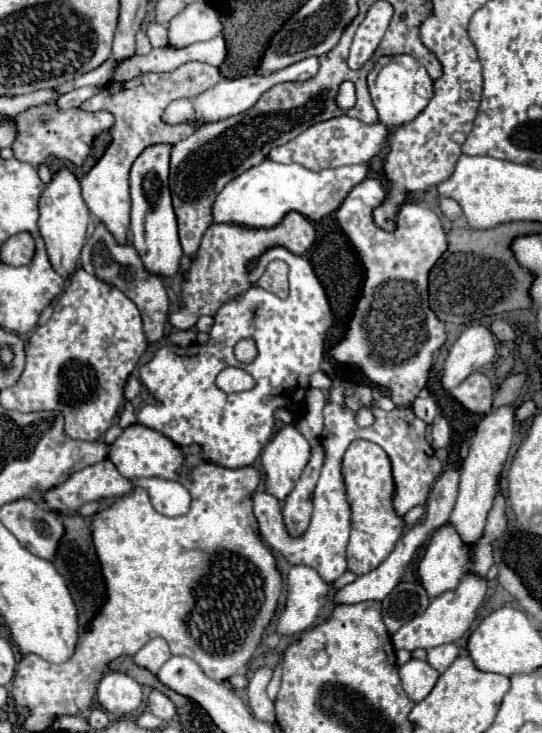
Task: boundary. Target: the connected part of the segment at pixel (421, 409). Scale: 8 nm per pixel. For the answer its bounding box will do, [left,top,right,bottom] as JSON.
[413,396,437,424]

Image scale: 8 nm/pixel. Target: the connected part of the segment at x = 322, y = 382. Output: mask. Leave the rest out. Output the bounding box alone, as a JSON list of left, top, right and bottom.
[311,372,333,390]

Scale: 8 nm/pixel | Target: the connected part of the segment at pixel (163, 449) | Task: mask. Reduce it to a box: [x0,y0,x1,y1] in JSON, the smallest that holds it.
[107,424,181,480]

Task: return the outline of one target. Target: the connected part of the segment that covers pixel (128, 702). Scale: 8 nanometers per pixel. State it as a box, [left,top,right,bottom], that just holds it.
[97,672,143,716]

